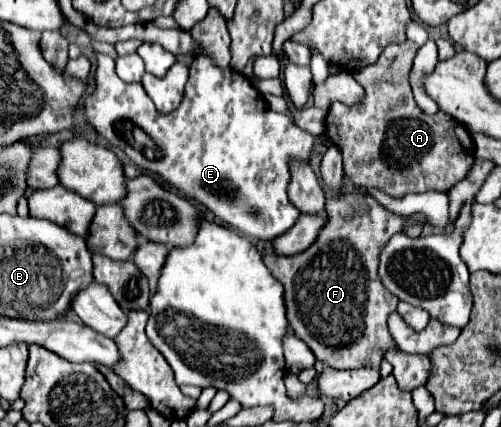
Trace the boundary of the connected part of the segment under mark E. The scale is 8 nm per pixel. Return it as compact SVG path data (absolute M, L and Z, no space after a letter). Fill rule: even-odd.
M97 54L97 86L85 100L87 122L113 146L121 148L135 166L157 174L165 184L173 186L187 200L201 202L229 228L239 230L253 240L273 240L287 232L297 218L299 210L289 202L287 188L291 182L293 162L311 162L313 144L324 145L320 135L313 138L305 130L293 124L285 114L273 112L263 96L251 86L249 78L233 68L219 68L209 56L197 56L189 66L189 80L185 86L183 102L177 110L163 116L155 110L155 104L145 94L143 86L127 84L115 76L115 60Z

